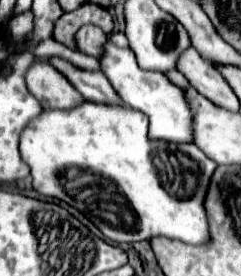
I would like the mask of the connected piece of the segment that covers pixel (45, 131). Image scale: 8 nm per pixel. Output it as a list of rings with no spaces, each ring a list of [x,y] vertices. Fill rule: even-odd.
[[[92,101],[72,111],[44,109],[44,115],[32,119],[20,133],[20,155],[30,167],[34,191],[76,207],[114,243],[134,243],[156,235],[190,245],[210,239],[204,197],[216,163],[194,143],[188,143],[182,155],[178,145],[154,143],[148,137],[148,119],[136,109]]]

